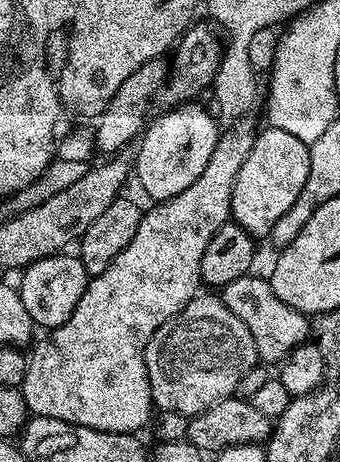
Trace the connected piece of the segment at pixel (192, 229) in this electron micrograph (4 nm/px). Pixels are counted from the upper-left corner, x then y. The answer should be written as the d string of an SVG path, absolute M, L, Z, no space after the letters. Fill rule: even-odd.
M242 128L239 132L223 131L200 178L196 178L188 190L180 190L176 198L168 198L150 206L154 208L145 209L136 238L116 254L112 266L108 266L104 274L87 283L76 310L72 310L72 318L53 329L47 335L50 337L34 353L29 353L20 391L33 415L60 418L92 430L135 434L141 433L146 423L146 427L151 423L156 409L152 386L148 382L146 347L160 326L170 324L184 306L199 295L202 284L200 258L204 258L204 250L208 242L212 242L212 234L231 219L230 203L236 174L240 174L240 166L244 166L244 158L248 158L248 150L252 150L255 135L255 129L250 128Z

